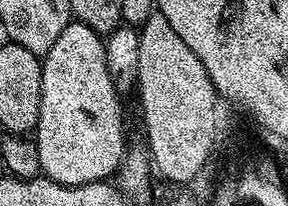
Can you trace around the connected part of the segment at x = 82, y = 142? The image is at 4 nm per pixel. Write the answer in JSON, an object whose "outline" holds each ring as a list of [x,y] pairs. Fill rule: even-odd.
{"outline":[[[73,20],[64,28],[62,35],[58,35],[58,39],[54,39],[54,47],[50,47],[50,51],[43,54],[42,57],[42,103],[40,104],[38,123],[34,130],[34,140],[38,147],[41,174],[63,185],[85,185],[95,181],[108,181],[111,178],[111,173],[113,176],[119,170],[120,164],[124,162],[126,156],[126,148],[124,149],[124,109],[120,106],[120,98],[122,97],[111,79],[110,72],[107,71],[104,44],[105,38],[101,34],[95,33],[82,22]]]}

